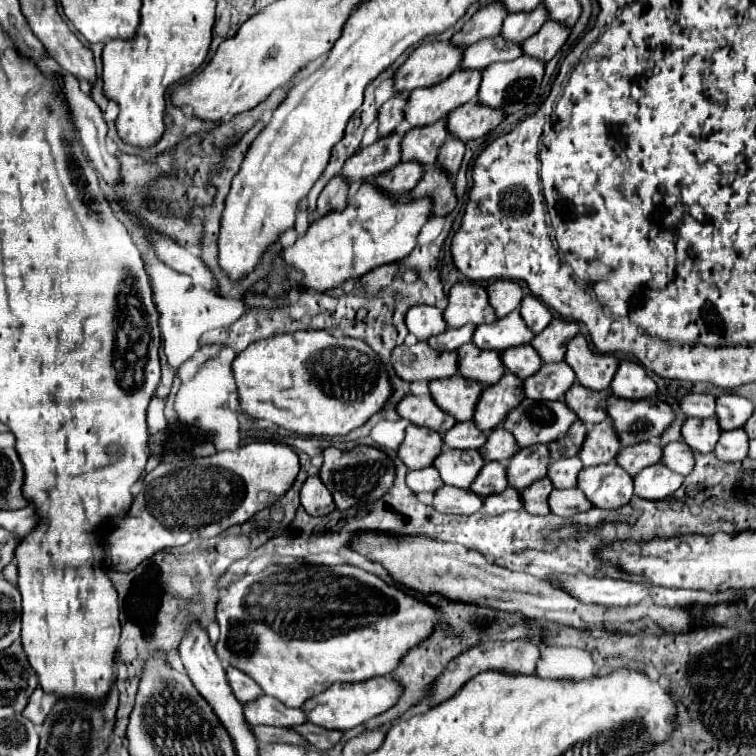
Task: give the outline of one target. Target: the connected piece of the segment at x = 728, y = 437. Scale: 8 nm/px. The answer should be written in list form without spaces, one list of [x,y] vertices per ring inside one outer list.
[[[733,429],[733,431],[721,433],[721,439],[715,447],[715,455],[721,461],[735,463],[735,461],[743,461],[747,457],[747,449],[749,449],[747,433],[743,433],[743,429]]]

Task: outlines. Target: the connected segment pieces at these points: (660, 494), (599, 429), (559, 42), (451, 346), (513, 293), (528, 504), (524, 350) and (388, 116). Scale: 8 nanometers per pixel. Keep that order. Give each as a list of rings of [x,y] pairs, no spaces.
[[[661,461],[643,469],[643,473],[635,475],[635,495],[653,501],[667,499],[683,485],[683,481],[685,481],[683,475],[673,473]]]
[[[601,421],[599,425],[593,425],[589,429],[579,457],[585,467],[595,467],[613,461],[619,451],[619,437],[615,437],[611,421]]]
[[[547,21],[533,37],[523,41],[523,53],[549,61],[569,39],[571,29],[563,29],[563,25],[555,25],[555,21]]]
[[[463,325],[459,329],[447,329],[445,333],[427,339],[427,343],[435,349],[441,349],[441,351],[455,351],[455,349],[459,349],[459,345],[471,343],[475,329],[477,329],[475,325]]]
[[[497,279],[489,283],[487,293],[489,293],[489,303],[493,305],[497,317],[505,317],[507,313],[515,311],[523,299],[521,285],[507,279]]]
[[[545,477],[541,481],[535,481],[535,485],[523,489],[521,497],[523,497],[525,509],[533,515],[549,515],[551,509],[547,505],[547,497],[549,497],[551,491],[553,491],[553,485],[551,485],[549,477]]]
[[[519,345],[519,347],[511,347],[503,351],[503,363],[519,379],[531,377],[533,373],[539,371],[539,365],[543,365],[539,353],[535,353],[531,345]]]
[[[395,93],[381,109],[379,109],[379,137],[385,137],[395,131],[395,127],[403,121],[403,109],[407,107],[409,93]]]

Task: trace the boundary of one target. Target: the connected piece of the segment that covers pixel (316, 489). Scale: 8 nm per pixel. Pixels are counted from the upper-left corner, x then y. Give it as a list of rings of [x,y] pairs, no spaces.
[[[315,475],[309,477],[301,487],[301,505],[311,517],[323,517],[329,515],[335,509],[333,497],[329,489],[323,485],[323,481]]]

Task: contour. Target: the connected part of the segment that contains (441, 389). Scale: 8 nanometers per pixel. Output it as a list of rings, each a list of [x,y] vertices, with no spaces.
[[[453,375],[443,381],[431,381],[431,397],[435,403],[453,415],[457,421],[469,421],[475,415],[475,405],[479,403],[479,393],[483,393],[483,383],[467,381],[463,375]]]

